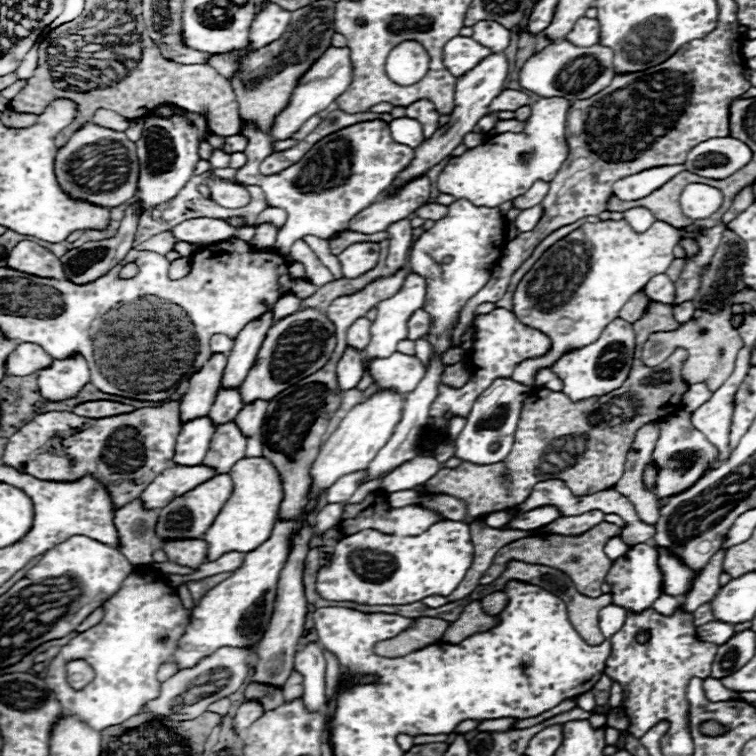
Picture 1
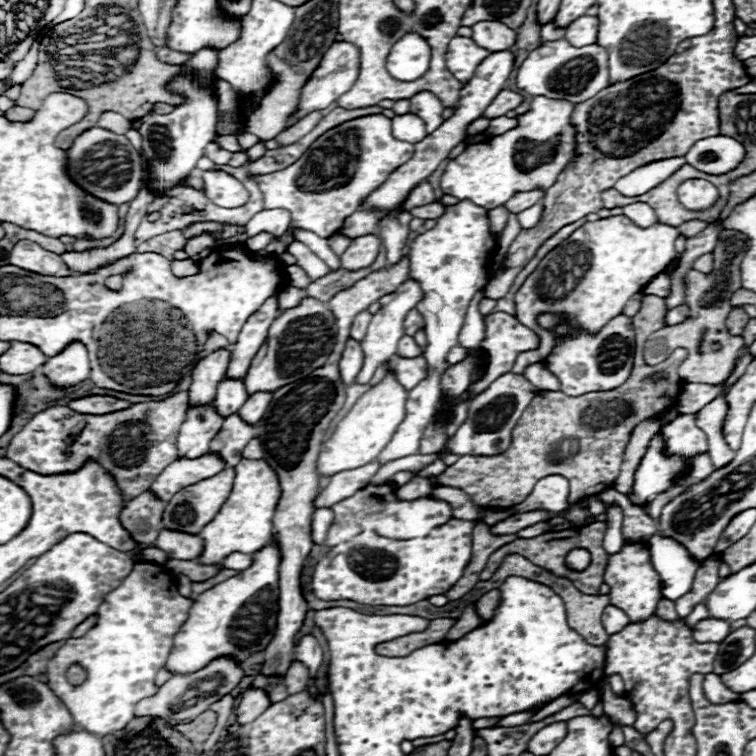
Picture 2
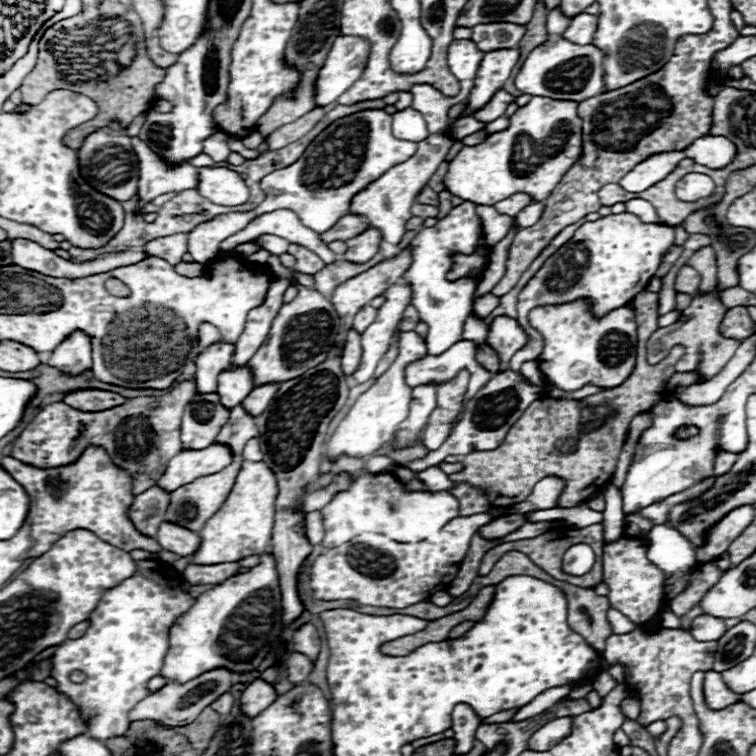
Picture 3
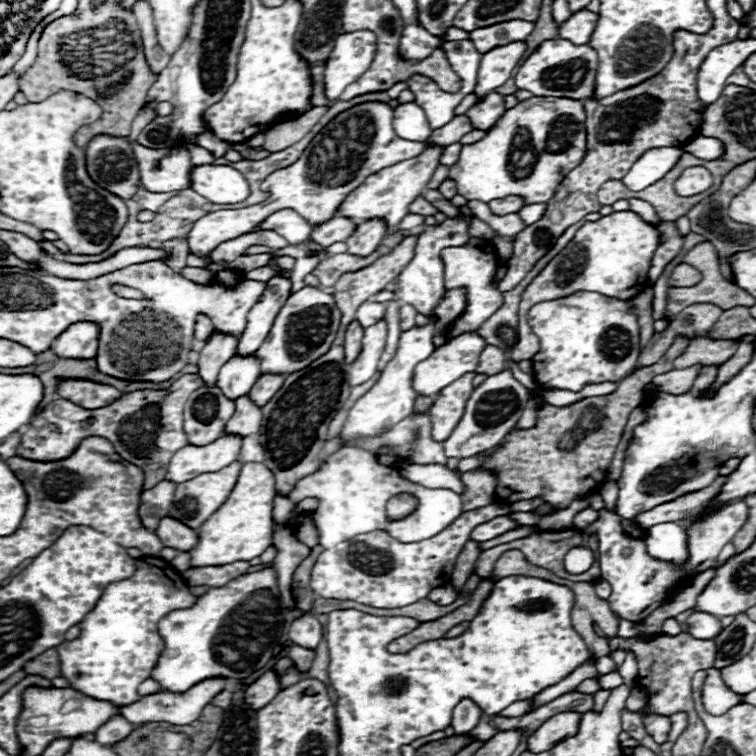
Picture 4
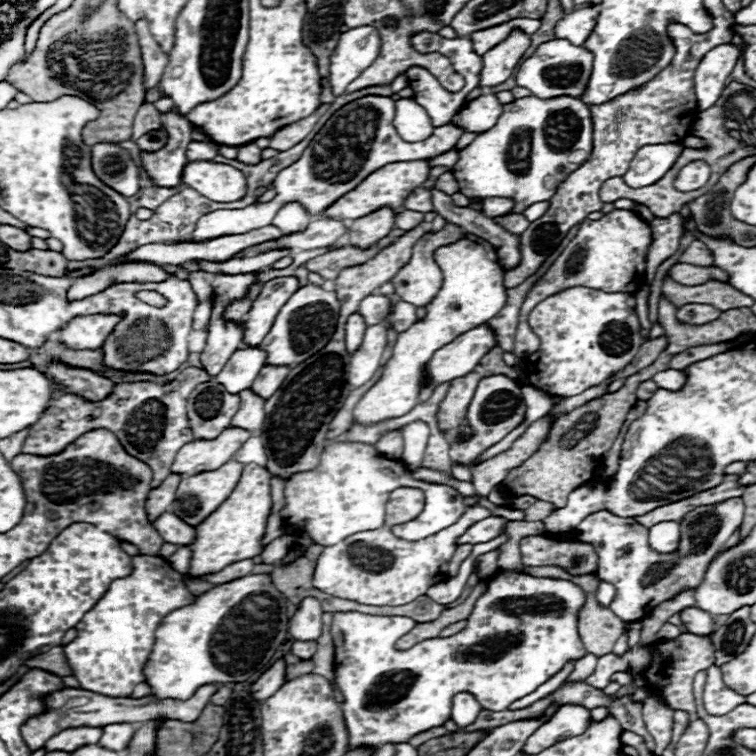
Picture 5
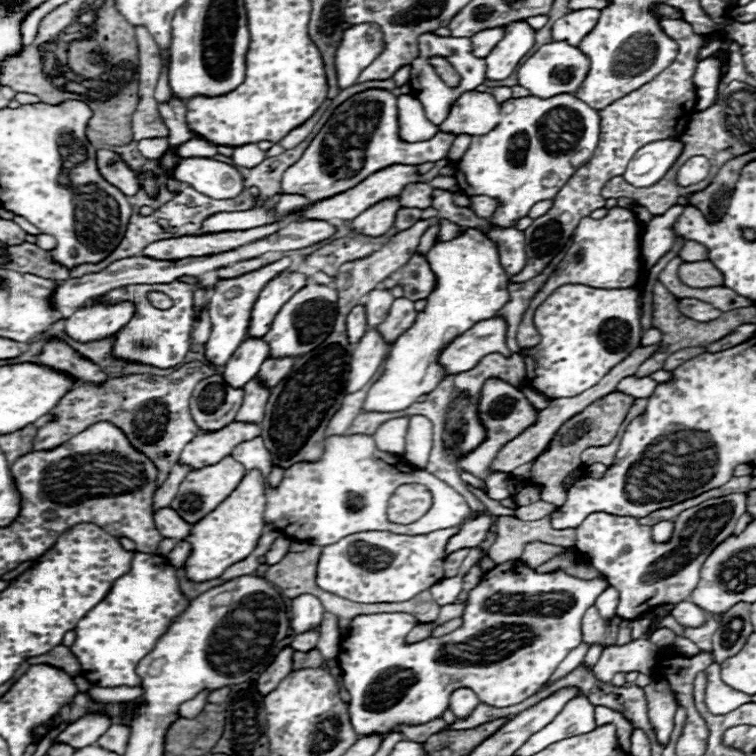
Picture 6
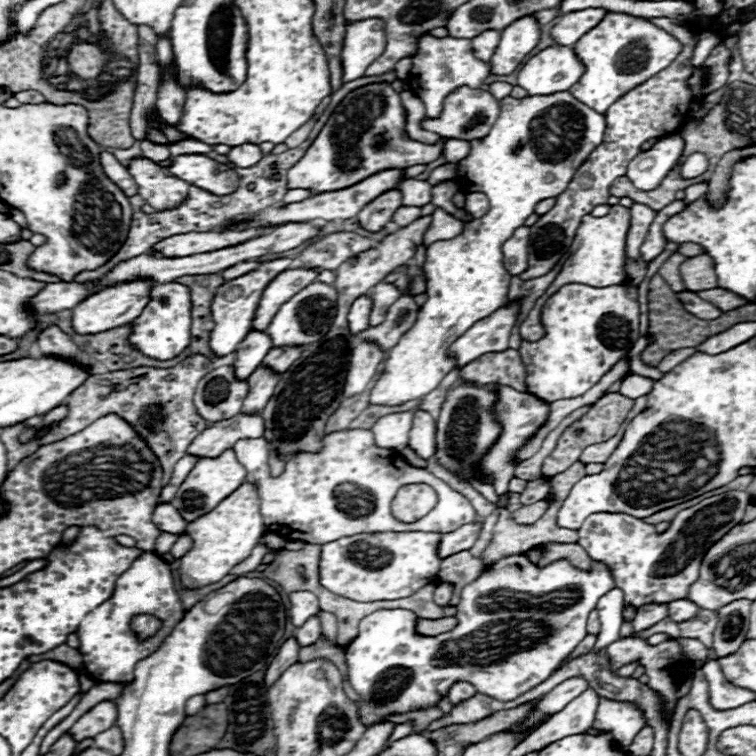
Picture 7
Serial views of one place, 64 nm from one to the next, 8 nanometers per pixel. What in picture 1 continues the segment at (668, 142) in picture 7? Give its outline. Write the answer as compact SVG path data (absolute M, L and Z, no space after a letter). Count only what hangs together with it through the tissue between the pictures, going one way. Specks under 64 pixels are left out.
M672 164L662 168L648 168L646 172L638 172L636 176L626 176L614 184L614 194L620 200L640 200L654 190L658 190L662 184L666 184L670 178L674 178L678 172L682 172L684 164Z

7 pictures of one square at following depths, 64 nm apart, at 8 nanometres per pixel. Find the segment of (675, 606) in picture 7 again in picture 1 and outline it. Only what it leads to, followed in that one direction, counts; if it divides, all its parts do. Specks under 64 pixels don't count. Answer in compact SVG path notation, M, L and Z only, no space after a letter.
M712 620L708 624L702 624L698 626L698 638L704 640L704 642L714 642L714 644L724 644L728 638L734 636L734 628L726 622L718 622L718 620Z

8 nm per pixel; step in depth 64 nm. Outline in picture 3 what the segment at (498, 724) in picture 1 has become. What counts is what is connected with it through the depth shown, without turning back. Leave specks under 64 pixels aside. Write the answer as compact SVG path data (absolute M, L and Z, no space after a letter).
M564 684L564 686L556 686L556 688L548 688L544 690L542 694L538 694L530 704L526 704L524 708L518 710L518 714L512 718L512 720L526 720L526 718L532 718L536 716L538 712L550 708L554 702L558 702L560 698L568 696L572 690L572 684Z

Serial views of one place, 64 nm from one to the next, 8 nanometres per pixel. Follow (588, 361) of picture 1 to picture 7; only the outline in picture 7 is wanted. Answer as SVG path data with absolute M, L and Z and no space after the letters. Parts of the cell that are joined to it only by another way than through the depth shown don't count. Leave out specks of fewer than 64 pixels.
M568 284L562 286L544 306L542 310L542 322L546 328L546 334L542 340L528 342L522 340L518 352L526 366L526 388L530 394L554 402L562 398L574 398L582 396L586 390L590 390L618 360L626 356L630 346L638 340L638 292L630 284L618 284L618 286L606 286L606 288L592 288L586 284Z

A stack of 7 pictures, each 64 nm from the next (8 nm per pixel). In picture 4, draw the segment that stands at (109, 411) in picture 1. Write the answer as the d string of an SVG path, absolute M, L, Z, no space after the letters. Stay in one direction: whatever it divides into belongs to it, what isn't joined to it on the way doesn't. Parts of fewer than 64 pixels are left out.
M74 378L58 382L58 394L76 404L82 404L84 408L102 408L120 396L120 392L114 386Z

